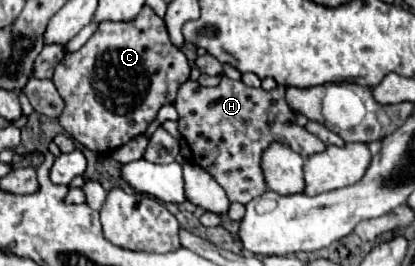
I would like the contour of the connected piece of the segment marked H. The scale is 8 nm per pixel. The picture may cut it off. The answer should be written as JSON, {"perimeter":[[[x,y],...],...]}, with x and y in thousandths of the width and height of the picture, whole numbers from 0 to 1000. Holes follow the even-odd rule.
{"perimeter":[[[535,286],[535,308],[516,331],[492,331],[453,301],[429,338],[419,398],[434,436],[434,504],[463,571],[453,602],[501,639],[540,707],[554,759],[598,767],[607,744],[641,722],[627,579],[655,526],[675,526],[733,594],[786,556],[757,504],[713,466],[713,429],[689,391],[684,346],[684,323],[641,346],[631,331],[602,331],[578,301],[554,301],[549,286]],[[511,564],[520,564],[520,609],[506,617],[501,602],[516,594]]]}

